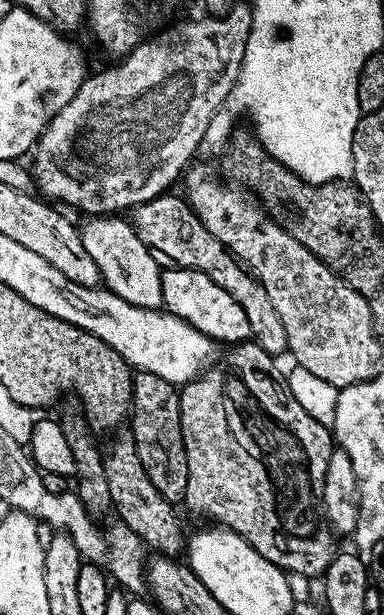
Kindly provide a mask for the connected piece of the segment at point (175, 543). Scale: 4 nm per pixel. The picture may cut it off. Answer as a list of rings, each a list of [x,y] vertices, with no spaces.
[[[120,430],[115,437],[111,448],[106,448],[102,454],[105,476],[109,481],[109,492],[112,497],[112,508],[118,522],[133,529],[133,533],[137,533],[144,548],[151,550],[152,547],[155,553],[163,557],[182,556],[185,551],[185,535],[183,539],[183,523],[175,512],[178,511],[176,504],[161,497],[153,481],[149,481],[149,473],[145,473],[145,465],[141,465],[141,457],[137,457],[137,445],[130,430]]]

